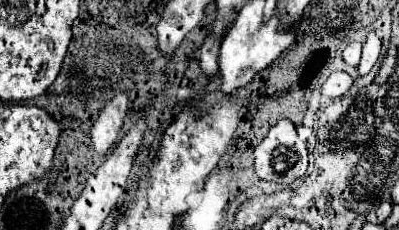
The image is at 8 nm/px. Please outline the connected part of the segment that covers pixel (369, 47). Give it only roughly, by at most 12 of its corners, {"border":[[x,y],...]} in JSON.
{"border":[[369,34],[357,72],[369,74],[381,52],[381,38]]}

